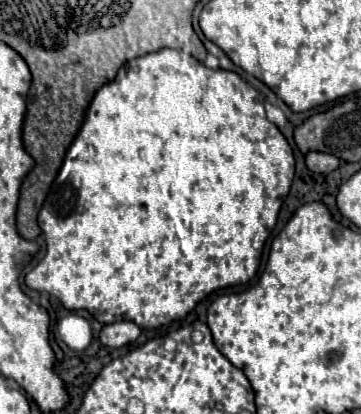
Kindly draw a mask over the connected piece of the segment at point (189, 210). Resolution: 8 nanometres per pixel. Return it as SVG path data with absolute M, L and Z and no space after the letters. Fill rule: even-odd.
M162 48L154 54L146 54L130 60L118 72L118 76L98 90L96 100L90 102L86 120L74 138L64 164L52 182L52 188L38 214L38 224L46 238L46 256L36 268L32 268L24 282L28 288L48 292L56 296L66 310L88 310L100 324L112 324L130 320L140 328L158 328L174 320L184 318L200 300L214 290L246 284L258 270L260 254L266 238L270 236L282 200L290 192L294 178L292 148L280 134L280 130L268 122L264 112L264 96L256 92L238 74L228 70L212 70L182 50Z

